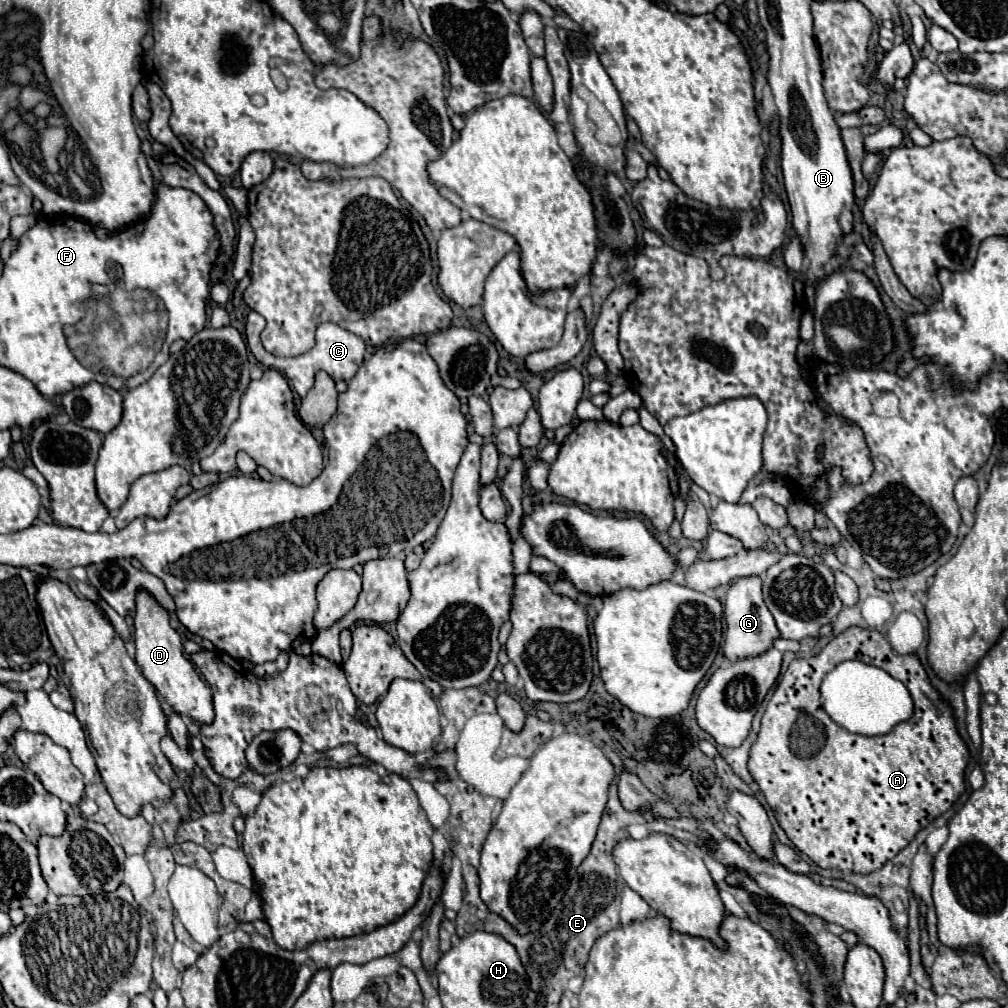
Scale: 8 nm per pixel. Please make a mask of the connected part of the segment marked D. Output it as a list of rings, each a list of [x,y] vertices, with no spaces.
[[[140,591],[136,597],[136,617],[134,617],[134,643],[136,643],[136,663],[142,675],[156,687],[170,709],[178,715],[188,715],[194,723],[210,725],[214,721],[210,687],[200,673],[196,673],[194,663],[188,653],[184,653],[180,635],[170,627],[168,613],[148,595]]]

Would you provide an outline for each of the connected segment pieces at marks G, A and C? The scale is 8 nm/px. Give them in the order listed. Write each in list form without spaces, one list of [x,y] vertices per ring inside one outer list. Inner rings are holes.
[[[740,577],[732,583],[730,591],[726,593],[726,641],[724,641],[724,655],[732,659],[740,659],[744,655],[756,655],[760,651],[766,651],[772,647],[772,641],[780,637],[776,631],[776,623],[772,619],[772,613],[764,605],[762,599],[762,581],[760,577]]]
[[[848,627],[818,655],[794,659],[788,665],[764,711],[758,739],[750,751],[748,769],[788,839],[820,867],[864,875],[880,869],[888,859],[902,851],[920,829],[930,825],[938,815],[946,813],[964,791],[964,771],[970,761],[968,747],[958,735],[952,707],[950,711],[940,705],[936,707],[936,703],[928,699],[930,693],[936,693],[936,689],[932,687],[920,657],[916,653],[894,653],[888,637],[876,629]],[[846,659],[858,659],[874,667],[884,667],[884,671],[896,675],[896,679],[900,679],[912,695],[912,719],[896,725],[888,735],[878,737],[850,733],[834,723],[822,709],[820,683],[828,671]],[[790,739],[796,739],[796,753],[790,747]]]
[[[252,311],[252,313],[248,315],[248,321],[246,321],[246,343],[248,343],[250,351],[252,351],[252,355],[254,355],[264,367],[272,367],[272,369],[284,373],[300,397],[304,397],[304,395],[312,389],[316,371],[324,369],[334,381],[350,381],[350,379],[356,375],[356,371],[358,371],[358,367],[362,365],[364,355],[366,355],[366,343],[364,343],[358,335],[354,335],[354,333],[346,331],[344,327],[328,321],[328,323],[320,323],[320,325],[318,325],[316,345],[314,345],[310,351],[306,351],[306,353],[302,353],[302,355],[296,355],[296,357],[288,357],[288,359],[286,359],[286,357],[276,357],[276,355],[272,355],[272,353],[268,353],[268,351],[262,347],[262,343],[260,343],[260,333],[262,333],[262,327],[264,327],[264,325],[266,325],[264,317]]]

